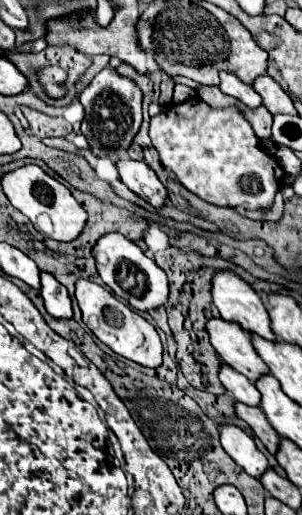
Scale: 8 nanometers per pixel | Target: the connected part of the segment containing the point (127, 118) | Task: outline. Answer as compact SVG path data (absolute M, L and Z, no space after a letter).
M104 68L82 92L80 102L86 112L82 120L82 134L88 138L92 152L96 156L110 156L112 162L124 158L142 124L142 90L138 84L118 74L114 68Z

